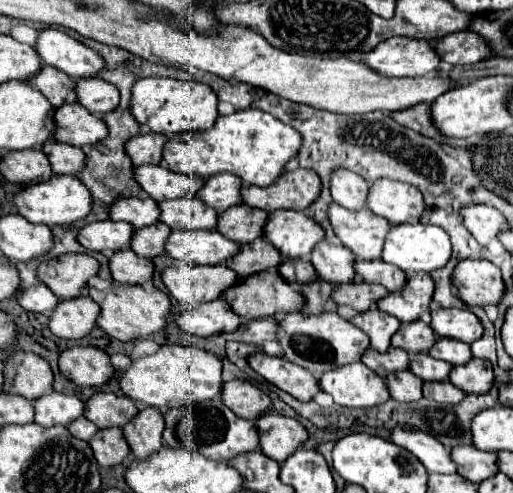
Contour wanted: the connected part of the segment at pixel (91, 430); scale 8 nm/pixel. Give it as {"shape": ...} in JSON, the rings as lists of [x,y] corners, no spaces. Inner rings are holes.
{"shape":[[[86,418],[74,420],[74,422],[68,426],[68,430],[70,430],[70,434],[74,434],[76,438],[86,440],[86,442],[98,432],[98,428],[94,426],[94,422],[90,422],[90,420],[86,420]]]}

